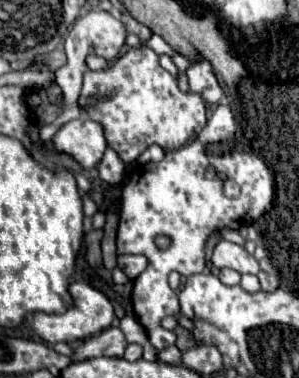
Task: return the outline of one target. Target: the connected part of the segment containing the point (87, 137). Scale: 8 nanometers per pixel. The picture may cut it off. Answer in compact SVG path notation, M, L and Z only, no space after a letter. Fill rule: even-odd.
M89 118L81 124L81 120L71 120L59 128L53 136L53 144L57 152L65 152L75 158L85 170L91 170L101 160L107 140L103 128Z

